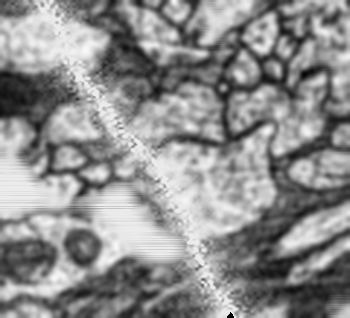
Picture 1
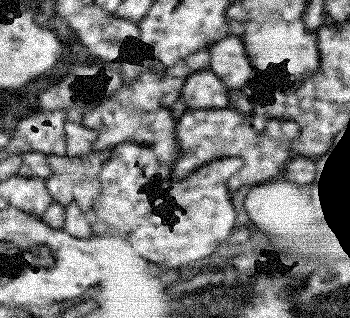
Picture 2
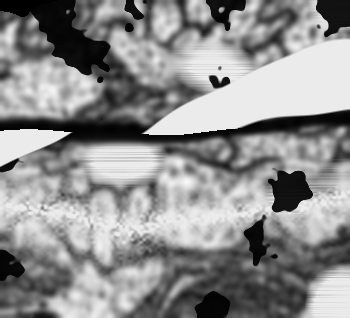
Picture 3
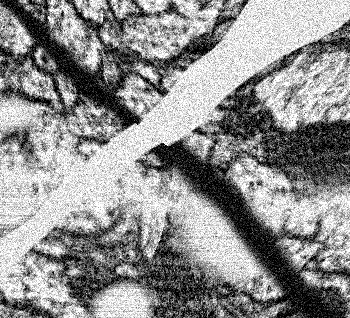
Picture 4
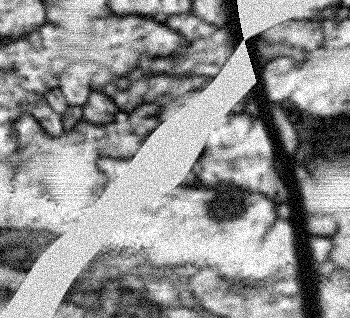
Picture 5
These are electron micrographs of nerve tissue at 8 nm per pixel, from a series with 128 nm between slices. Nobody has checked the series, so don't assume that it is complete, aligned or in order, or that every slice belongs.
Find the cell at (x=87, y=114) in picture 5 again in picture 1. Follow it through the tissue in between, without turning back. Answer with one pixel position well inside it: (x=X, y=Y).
(x=244, y=70)

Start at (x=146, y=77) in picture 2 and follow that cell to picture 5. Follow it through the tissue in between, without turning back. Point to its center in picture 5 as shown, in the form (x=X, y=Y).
(x=237, y=150)

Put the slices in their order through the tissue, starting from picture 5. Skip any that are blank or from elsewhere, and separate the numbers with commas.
5, 4, 3, 2, 1

